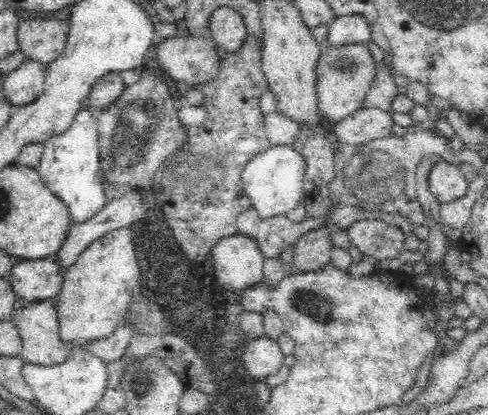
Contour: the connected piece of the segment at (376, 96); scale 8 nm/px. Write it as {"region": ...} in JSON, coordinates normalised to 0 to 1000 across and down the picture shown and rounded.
{"region":[[[785,149],[779,159],[773,159],[768,190],[742,243],[740,260],[777,260],[787,270],[797,270],[805,236],[816,229],[807,195],[795,181],[795,166]]]}

